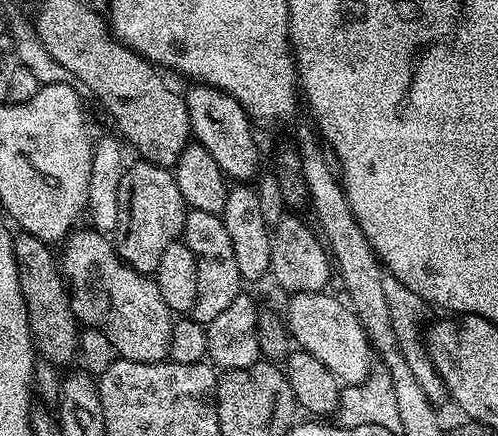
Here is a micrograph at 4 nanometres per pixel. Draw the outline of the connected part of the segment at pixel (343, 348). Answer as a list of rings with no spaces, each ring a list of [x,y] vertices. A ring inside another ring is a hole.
[[[300,291],[292,294],[287,303],[287,315],[285,314],[285,326],[294,342],[304,351],[308,351],[313,357],[317,357],[321,364],[325,365],[336,376],[340,384],[363,383],[373,370],[373,350],[367,339],[365,329],[359,318],[342,298],[334,299],[323,291]]]

